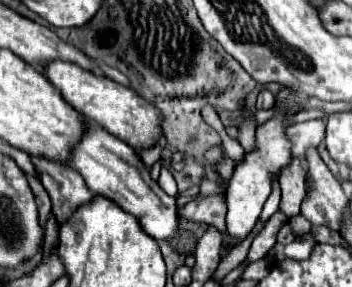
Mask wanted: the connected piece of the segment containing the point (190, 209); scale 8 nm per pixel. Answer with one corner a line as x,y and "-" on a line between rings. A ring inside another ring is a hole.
218,196
188,202
184,208
178,210
178,216
194,222
212,224
222,232
224,240
230,240
230,236
226,236
226,204

